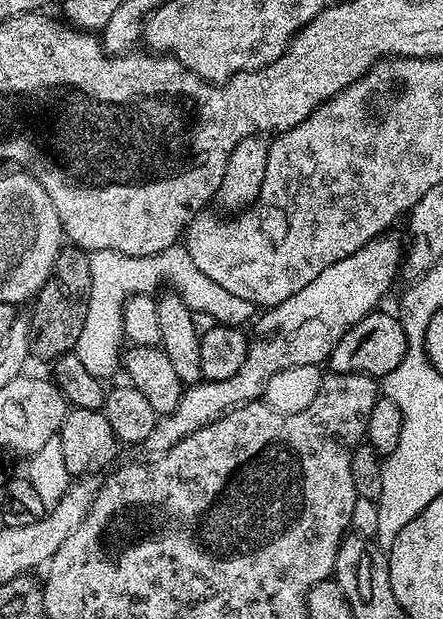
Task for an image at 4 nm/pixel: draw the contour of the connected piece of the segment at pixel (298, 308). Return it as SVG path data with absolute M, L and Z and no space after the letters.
M377 236L351 253L350 257L323 269L310 285L299 289L294 296L262 310L261 320L259 315L252 324L247 361L243 361L239 373L235 373L235 377L227 377L227 381L202 381L190 386L182 394L177 408L169 415L158 418L148 446L154 447L157 453L169 451L176 443L183 441L183 437L195 433L220 415L226 415L234 407L260 400L268 381L280 370L324 364L335 345L339 345L339 337L380 306L379 301L390 289L397 271L400 272L403 243L391 236Z

